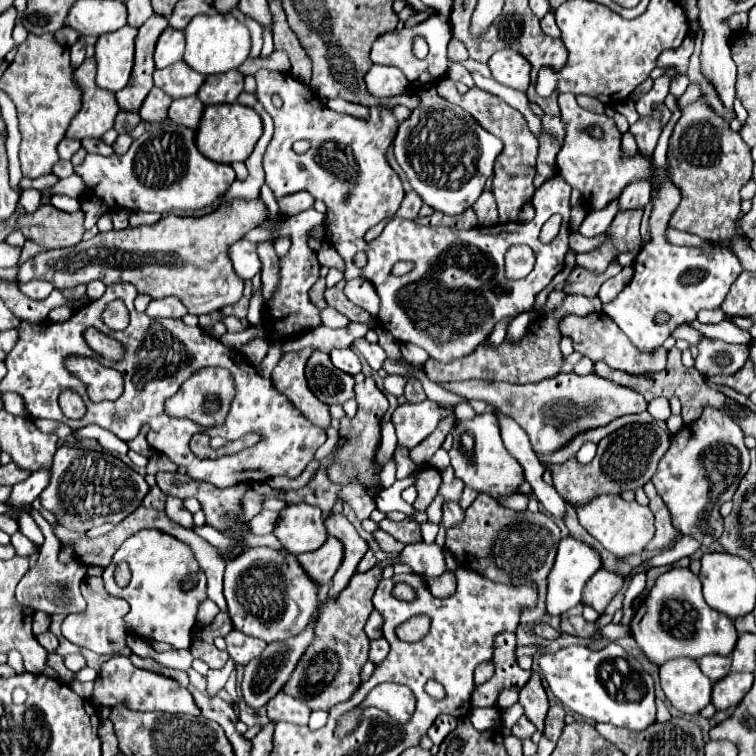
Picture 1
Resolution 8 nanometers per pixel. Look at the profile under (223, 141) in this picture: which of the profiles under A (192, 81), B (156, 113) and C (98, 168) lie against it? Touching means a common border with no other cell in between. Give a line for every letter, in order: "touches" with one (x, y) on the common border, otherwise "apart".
A: apart
B: apart
C: touches (204, 155)

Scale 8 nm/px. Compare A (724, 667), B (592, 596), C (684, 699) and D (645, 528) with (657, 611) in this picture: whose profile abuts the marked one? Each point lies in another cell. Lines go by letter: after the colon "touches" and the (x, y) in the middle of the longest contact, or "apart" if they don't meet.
A: touches (713, 653)
B: apart
C: touches (679, 657)
D: apart

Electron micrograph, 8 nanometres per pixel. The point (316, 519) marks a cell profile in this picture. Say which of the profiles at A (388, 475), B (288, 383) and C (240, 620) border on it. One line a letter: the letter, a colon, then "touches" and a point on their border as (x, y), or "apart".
A: apart
B: apart
C: touches (291, 552)

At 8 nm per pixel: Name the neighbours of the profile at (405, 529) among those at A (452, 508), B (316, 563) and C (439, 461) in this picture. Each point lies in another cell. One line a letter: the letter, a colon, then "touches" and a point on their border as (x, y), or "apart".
A: apart
B: apart
C: apart

